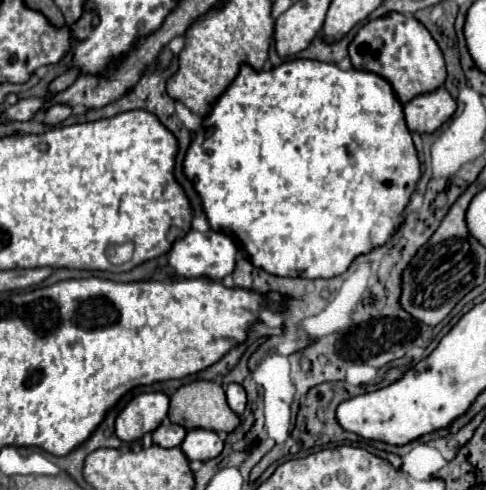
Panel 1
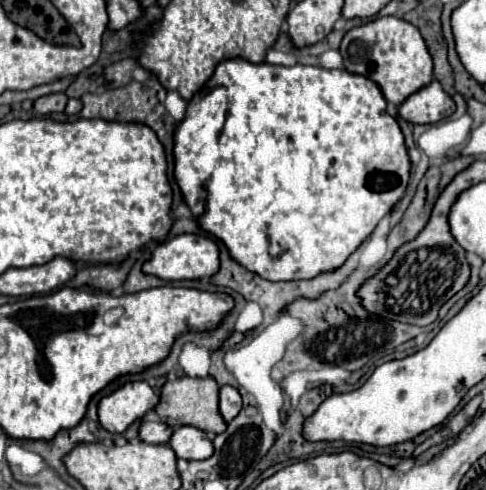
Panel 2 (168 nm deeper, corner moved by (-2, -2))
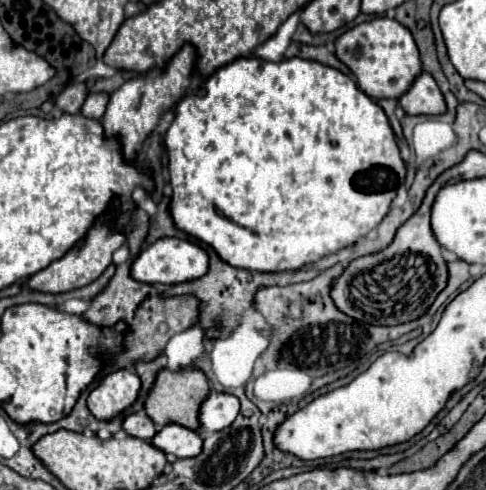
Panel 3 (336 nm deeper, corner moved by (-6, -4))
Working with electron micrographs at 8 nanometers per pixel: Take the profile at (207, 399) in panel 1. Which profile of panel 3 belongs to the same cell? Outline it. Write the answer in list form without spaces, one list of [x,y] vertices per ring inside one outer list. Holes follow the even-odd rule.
[[[162,369],[154,381],[154,387],[146,399],[146,413],[156,423],[158,429],[170,423],[184,425],[188,429],[198,429],[198,409],[202,401],[210,395],[210,385],[206,375],[200,369],[182,369],[182,371],[170,371]]]

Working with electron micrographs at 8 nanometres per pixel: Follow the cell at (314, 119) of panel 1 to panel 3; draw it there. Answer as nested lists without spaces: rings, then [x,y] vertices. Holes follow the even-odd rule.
[[[240,57],[230,65],[220,67],[206,81],[202,81],[190,95],[178,101],[176,117],[164,135],[164,147],[170,159],[168,171],[170,171],[170,185],[174,189],[170,213],[176,227],[214,247],[216,253],[226,263],[260,273],[296,271],[324,257],[330,257],[348,245],[354,245],[374,227],[378,227],[380,221],[388,215],[390,203],[396,197],[398,187],[404,185],[406,179],[406,165],[400,157],[396,135],[392,131],[392,125],[384,109],[374,99],[370,99],[348,75],[340,73],[338,69],[326,67],[318,61],[306,61],[300,57],[284,59],[278,63],[270,63],[260,57],[248,57],[248,59]]]

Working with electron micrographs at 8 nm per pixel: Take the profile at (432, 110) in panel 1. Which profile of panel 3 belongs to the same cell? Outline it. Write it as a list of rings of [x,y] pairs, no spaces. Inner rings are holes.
[[[420,73],[408,93],[398,99],[408,115],[442,115],[446,113],[444,95],[430,73]]]

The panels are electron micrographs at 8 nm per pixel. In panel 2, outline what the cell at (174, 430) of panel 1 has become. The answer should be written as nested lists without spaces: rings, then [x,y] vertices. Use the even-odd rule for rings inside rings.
[[[142,421],[138,435],[146,443],[166,443],[166,439],[170,439],[170,431],[172,429],[162,421]]]

